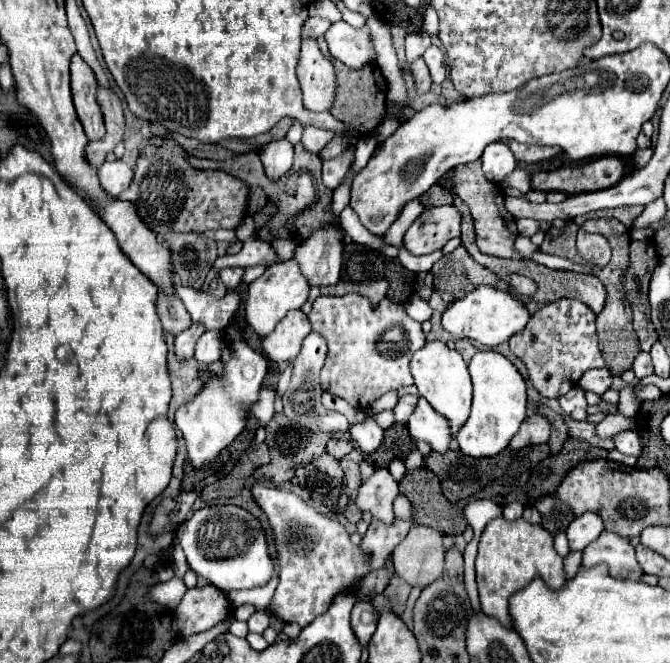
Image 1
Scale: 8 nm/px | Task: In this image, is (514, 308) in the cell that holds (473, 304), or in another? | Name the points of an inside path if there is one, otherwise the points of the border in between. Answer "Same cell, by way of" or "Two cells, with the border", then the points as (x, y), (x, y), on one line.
Same cell, by way of (487, 304)

